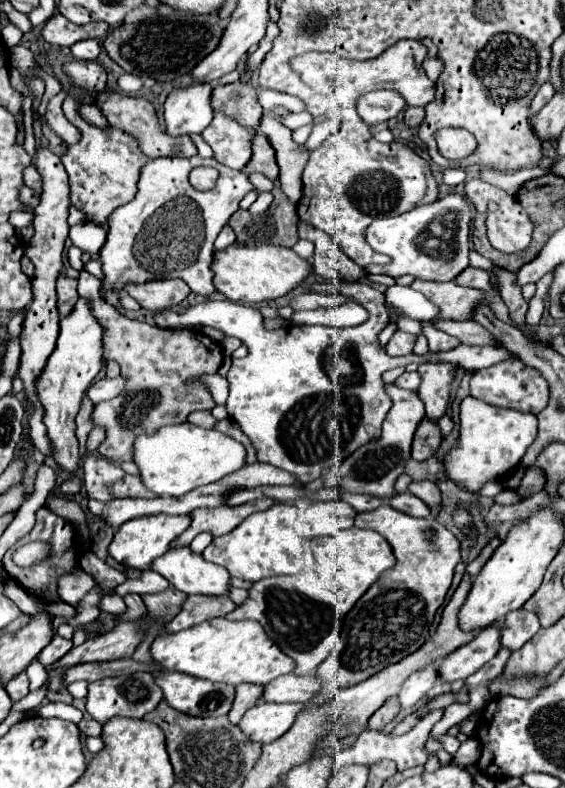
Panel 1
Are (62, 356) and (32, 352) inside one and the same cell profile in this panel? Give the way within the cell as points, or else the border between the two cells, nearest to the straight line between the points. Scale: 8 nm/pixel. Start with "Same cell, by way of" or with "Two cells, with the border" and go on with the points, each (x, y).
Two cells, with the border (44, 409), (36, 393), (36, 383), (39, 376), (43, 373), (49, 356), (55, 350), (57, 338), (59, 337), (60, 318)

